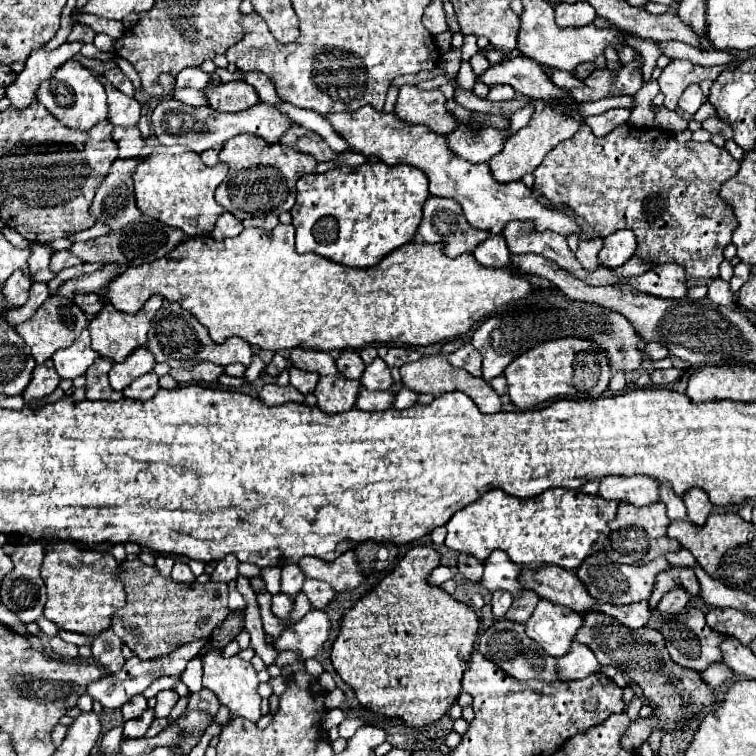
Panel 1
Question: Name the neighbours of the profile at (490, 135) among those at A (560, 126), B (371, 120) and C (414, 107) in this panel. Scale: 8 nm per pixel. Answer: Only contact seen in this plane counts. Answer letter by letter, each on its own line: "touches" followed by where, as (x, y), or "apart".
A: touches (498, 152)
B: touches (460, 156)
C: touches (454, 127)

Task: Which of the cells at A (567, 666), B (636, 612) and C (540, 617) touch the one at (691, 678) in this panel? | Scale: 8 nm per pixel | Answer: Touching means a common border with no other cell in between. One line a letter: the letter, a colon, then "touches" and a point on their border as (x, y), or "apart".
A: touches (591, 650)
B: touches (617, 621)
C: touches (580, 627)

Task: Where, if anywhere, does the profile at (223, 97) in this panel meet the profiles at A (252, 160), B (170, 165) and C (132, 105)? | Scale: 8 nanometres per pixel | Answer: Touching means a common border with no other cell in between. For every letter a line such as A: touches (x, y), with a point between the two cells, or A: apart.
A: apart
B: apart
C: apart

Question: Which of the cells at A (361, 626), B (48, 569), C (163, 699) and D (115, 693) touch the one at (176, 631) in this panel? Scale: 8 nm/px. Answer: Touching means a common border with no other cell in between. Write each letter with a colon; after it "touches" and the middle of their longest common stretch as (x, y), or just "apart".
A: apart
B: touches (125, 594)
C: apart
D: touches (170, 652)

